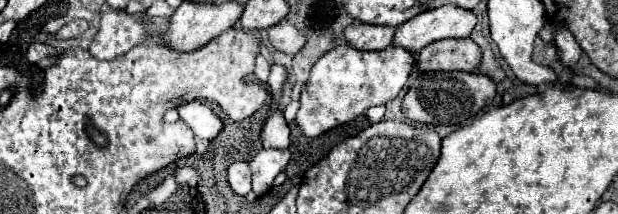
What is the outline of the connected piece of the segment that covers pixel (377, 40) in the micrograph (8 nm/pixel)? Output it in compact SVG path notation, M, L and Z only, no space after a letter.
M352 23L344 31L348 45L360 51L380 51L388 45L392 45L394 39L394 27L380 27L380 25L364 25L364 23Z

